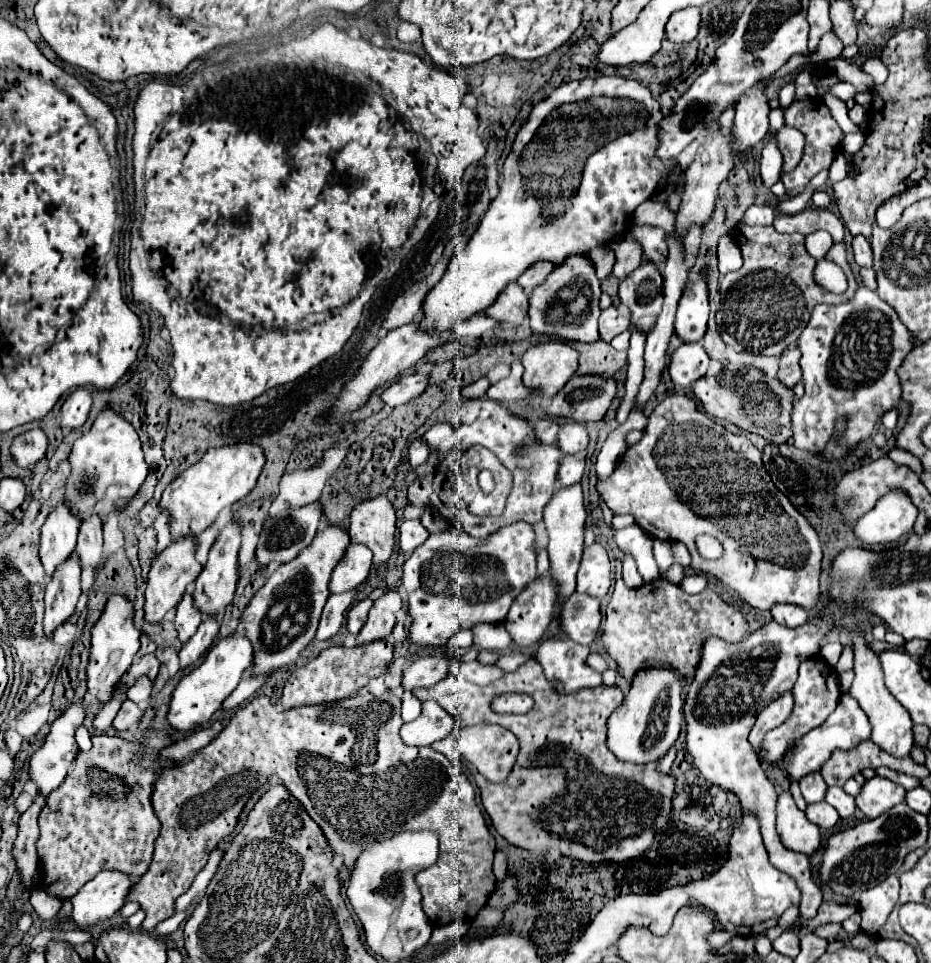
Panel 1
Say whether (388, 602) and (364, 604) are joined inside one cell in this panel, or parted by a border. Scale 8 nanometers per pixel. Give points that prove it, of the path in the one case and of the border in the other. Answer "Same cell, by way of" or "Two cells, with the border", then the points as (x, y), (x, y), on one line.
Two cells, with the border (357, 635), (365, 626), (366, 620), (368, 620), (368, 612), (374, 602)

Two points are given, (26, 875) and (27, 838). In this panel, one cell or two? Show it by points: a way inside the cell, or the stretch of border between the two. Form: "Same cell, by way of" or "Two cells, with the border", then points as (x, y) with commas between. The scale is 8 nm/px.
Same cell, by way of (31, 857)

